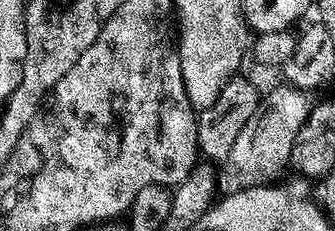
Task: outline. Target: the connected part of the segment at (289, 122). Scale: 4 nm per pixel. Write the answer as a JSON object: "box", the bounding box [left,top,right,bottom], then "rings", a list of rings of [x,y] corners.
{"box":[216,86,312,196],"rings":[[[281,86],[282,88],[274,88],[270,93],[265,93],[264,103],[261,105],[260,111],[256,119],[251,123],[249,128],[245,128],[236,138],[236,142],[232,142],[230,152],[226,156],[224,163],[220,168],[220,175],[216,180],[216,188],[222,196],[231,196],[237,192],[244,191],[245,188],[259,188],[262,184],[268,184],[277,181],[277,176],[281,174],[282,167],[291,163],[294,147],[303,135],[302,127],[307,127],[310,110],[312,107],[311,93],[303,90],[298,86]]]}

